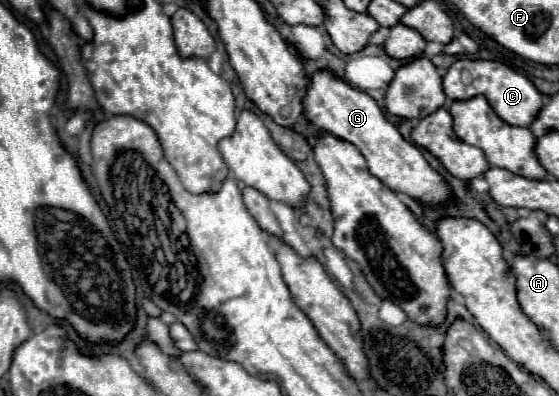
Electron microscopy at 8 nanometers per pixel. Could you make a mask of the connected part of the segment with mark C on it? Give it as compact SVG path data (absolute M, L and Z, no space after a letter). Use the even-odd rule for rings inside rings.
M468 58L456 60L444 74L444 92L448 100L466 100L482 94L488 98L494 112L512 126L530 126L532 118L536 118L542 106L542 94L526 76L494 60L468 60Z

